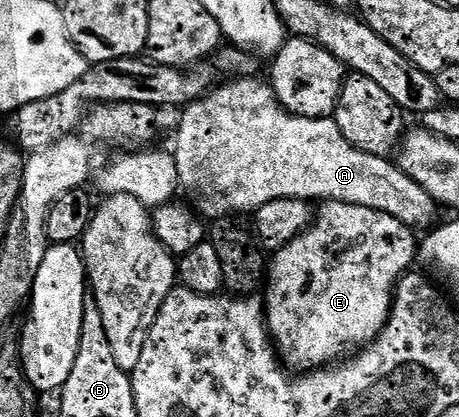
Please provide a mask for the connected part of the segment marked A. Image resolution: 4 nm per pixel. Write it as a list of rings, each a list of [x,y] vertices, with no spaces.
[[[252,77],[225,80],[225,85],[217,84],[211,92],[183,110],[184,118],[176,133],[174,156],[181,186],[188,191],[187,200],[201,218],[251,214],[278,199],[298,199],[309,203],[341,201],[370,207],[374,211],[389,213],[416,231],[420,231],[423,225],[433,224],[431,221],[438,212],[436,202],[423,187],[400,170],[399,164],[387,157],[375,157],[356,149],[342,135],[335,120],[315,121],[294,116],[281,105],[271,84],[263,85],[256,80]]]

